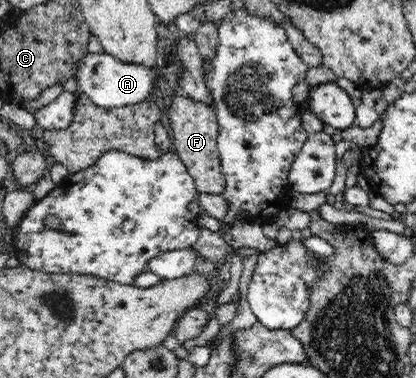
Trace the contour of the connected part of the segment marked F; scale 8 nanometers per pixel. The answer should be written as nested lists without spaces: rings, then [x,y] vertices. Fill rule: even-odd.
[[[182,95],[174,99],[169,111],[169,121],[173,131],[172,149],[194,179],[198,193],[222,195],[226,179],[221,172],[221,157],[218,150],[219,124],[214,108]]]

